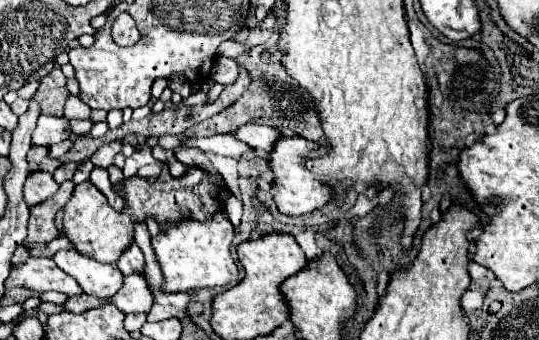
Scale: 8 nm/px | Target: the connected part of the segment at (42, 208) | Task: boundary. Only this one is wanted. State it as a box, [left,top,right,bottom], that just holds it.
[24,181,76,245]

